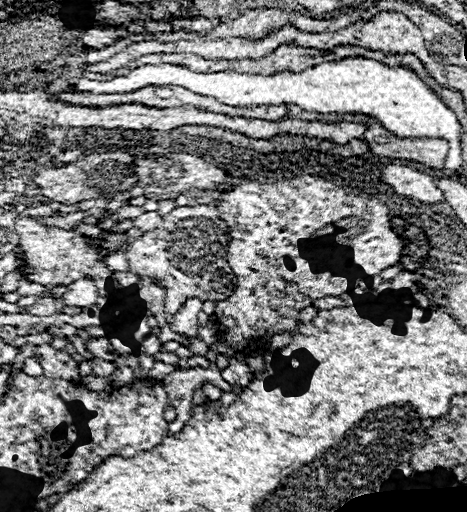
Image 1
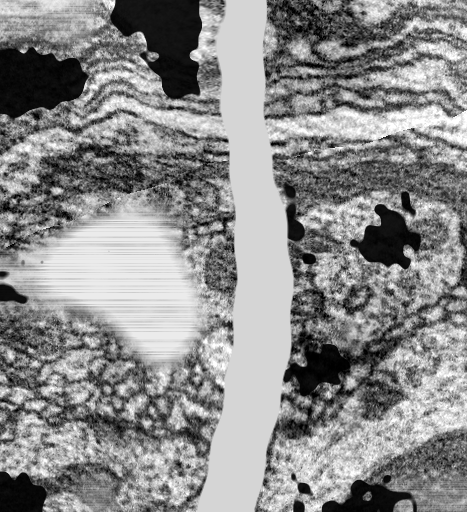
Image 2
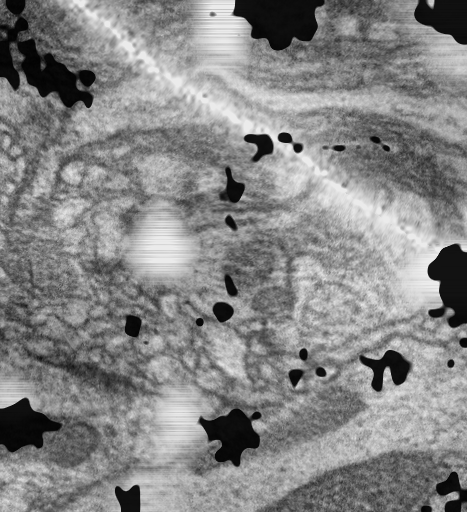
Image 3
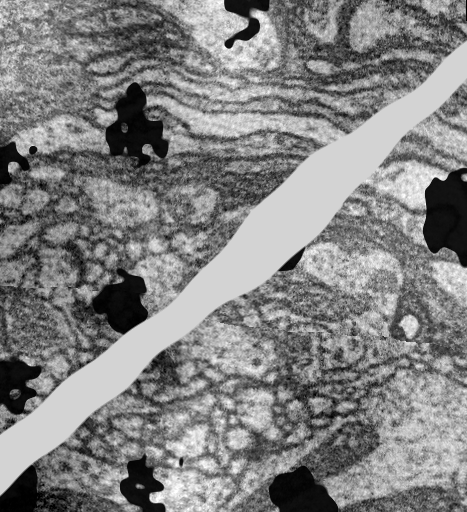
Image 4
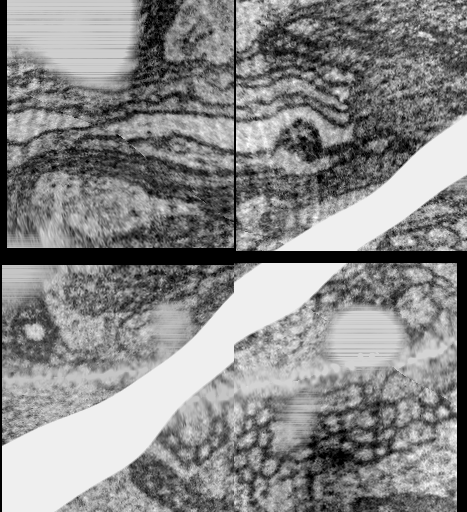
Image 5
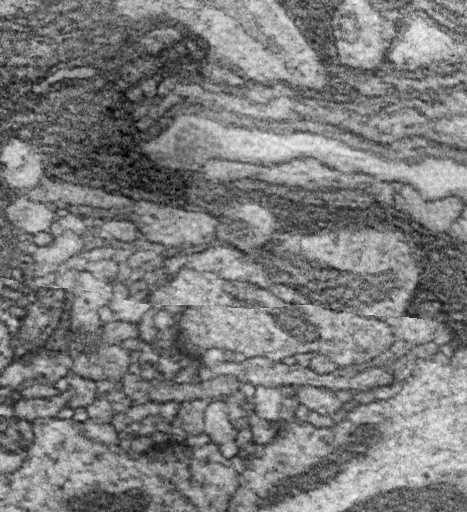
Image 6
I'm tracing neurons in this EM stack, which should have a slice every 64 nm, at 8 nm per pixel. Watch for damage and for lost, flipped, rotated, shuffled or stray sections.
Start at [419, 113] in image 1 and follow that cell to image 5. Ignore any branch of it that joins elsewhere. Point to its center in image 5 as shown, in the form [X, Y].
[20, 126]

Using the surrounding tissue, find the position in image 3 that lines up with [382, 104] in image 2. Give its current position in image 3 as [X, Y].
[421, 80]

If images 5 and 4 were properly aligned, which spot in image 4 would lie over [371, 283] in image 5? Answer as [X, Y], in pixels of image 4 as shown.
[98, 240]

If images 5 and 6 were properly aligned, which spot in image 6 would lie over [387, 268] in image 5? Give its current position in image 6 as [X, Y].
[118, 245]

